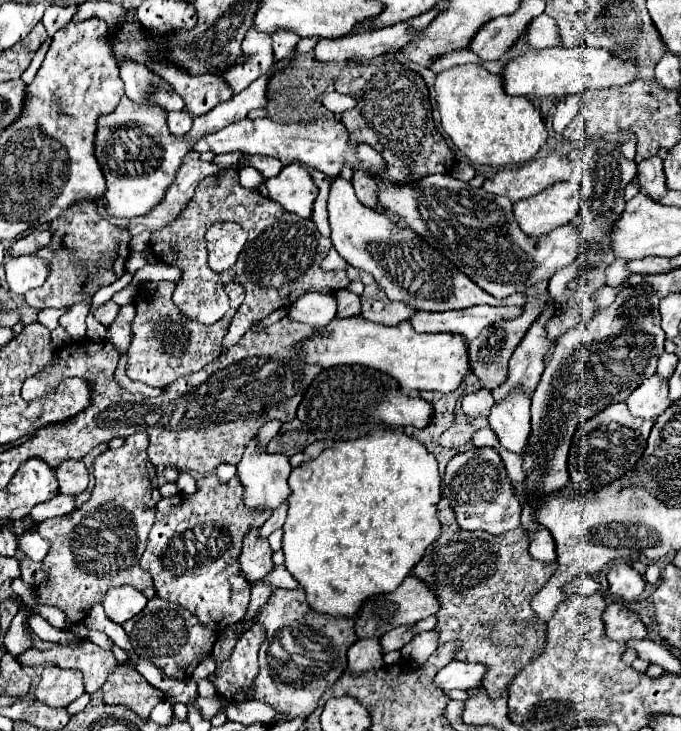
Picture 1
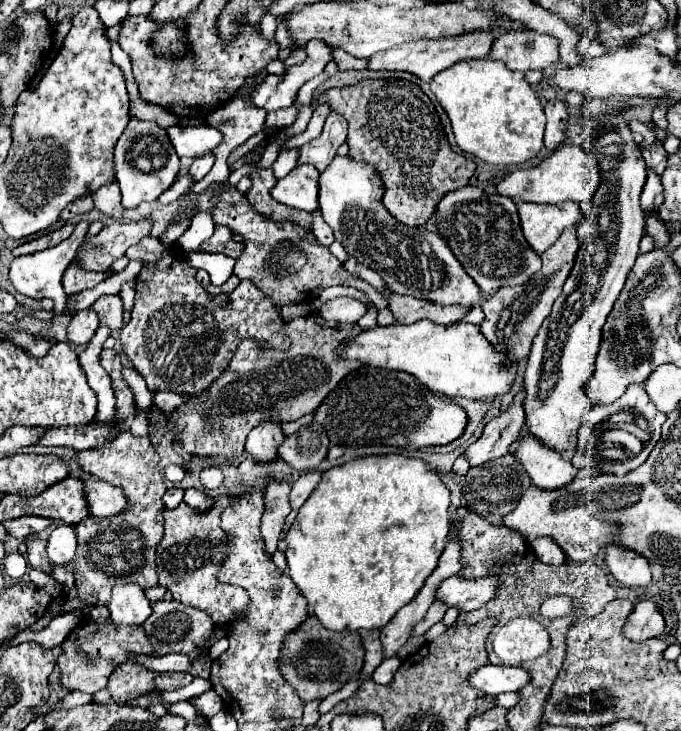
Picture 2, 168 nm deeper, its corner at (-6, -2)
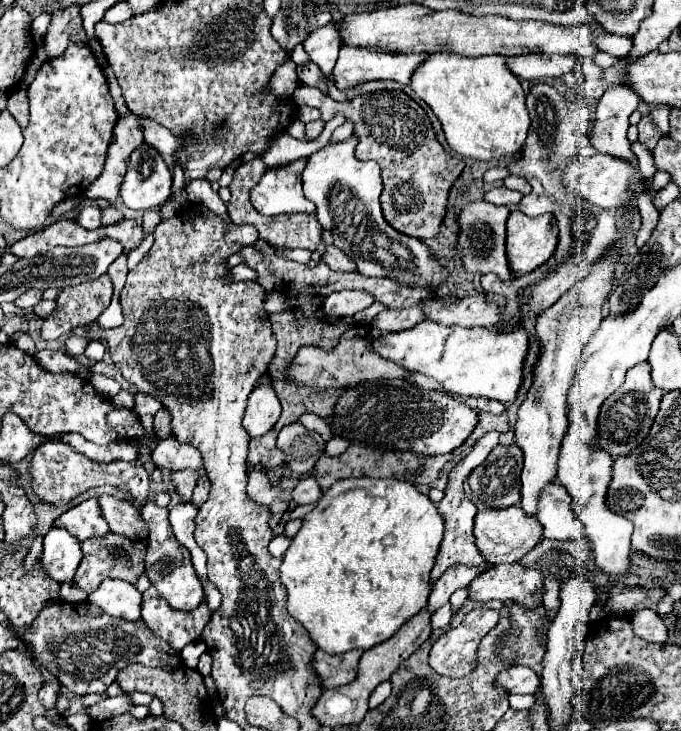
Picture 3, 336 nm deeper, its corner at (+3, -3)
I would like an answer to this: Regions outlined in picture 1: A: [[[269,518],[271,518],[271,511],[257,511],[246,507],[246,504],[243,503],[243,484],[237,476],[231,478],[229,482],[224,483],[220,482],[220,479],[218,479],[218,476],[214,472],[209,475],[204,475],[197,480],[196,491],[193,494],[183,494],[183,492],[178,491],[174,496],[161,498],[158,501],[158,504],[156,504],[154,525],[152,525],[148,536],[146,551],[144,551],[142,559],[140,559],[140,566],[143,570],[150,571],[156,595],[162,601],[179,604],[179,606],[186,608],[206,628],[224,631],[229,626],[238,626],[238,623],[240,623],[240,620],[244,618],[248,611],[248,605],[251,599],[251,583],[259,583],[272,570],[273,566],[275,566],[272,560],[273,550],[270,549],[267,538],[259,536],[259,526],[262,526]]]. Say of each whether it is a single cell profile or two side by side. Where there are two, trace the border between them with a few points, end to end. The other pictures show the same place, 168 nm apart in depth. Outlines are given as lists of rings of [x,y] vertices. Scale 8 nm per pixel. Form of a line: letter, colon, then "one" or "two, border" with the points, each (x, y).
A: two, border (258, 527), (251, 528), (243, 536), (241, 551), (238, 557), (240, 571), (251, 582)

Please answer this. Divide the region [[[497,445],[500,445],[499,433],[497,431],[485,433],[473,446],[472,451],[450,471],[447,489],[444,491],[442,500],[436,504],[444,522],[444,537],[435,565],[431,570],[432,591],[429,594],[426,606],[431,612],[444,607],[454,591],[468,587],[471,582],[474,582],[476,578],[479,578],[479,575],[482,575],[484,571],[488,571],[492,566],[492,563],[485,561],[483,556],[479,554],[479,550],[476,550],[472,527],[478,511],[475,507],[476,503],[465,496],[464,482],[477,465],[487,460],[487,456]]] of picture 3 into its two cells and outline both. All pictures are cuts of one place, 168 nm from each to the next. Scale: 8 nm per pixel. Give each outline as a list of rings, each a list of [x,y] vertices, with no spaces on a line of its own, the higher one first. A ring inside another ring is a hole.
[[[488,431],[476,442],[472,451],[450,471],[447,489],[444,491],[442,500],[436,504],[437,510],[441,514],[444,522],[444,537],[437,554],[435,565],[431,570],[430,577],[433,581],[439,579],[439,576],[443,575],[444,571],[447,571],[448,567],[454,564],[466,564],[466,566],[470,567],[479,567],[488,562],[479,554],[479,550],[476,550],[472,527],[478,511],[477,507],[475,507],[476,503],[473,503],[465,496],[464,482],[477,465],[487,460],[487,456],[497,445],[500,445],[499,433],[497,431]]]
[[[487,562],[479,567],[470,567],[466,564],[454,564],[448,567],[447,571],[439,576],[439,579],[432,582],[432,591],[429,594],[426,608],[435,612],[436,609],[444,607],[454,591],[468,587],[471,582],[479,578],[479,575],[482,575],[484,571],[488,571],[491,566],[492,563]]]

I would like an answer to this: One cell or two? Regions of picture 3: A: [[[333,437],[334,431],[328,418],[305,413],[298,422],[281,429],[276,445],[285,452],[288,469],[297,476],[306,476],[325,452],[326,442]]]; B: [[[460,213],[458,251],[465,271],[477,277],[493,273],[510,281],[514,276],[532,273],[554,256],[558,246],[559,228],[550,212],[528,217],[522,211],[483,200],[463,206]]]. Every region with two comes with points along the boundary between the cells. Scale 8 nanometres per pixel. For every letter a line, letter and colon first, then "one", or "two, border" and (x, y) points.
A: two, border (298, 422), (300, 421), (306, 427), (317, 432), (326, 441)
B: two, border (512, 209), (505, 222), (504, 246), (507, 265), (513, 276)

